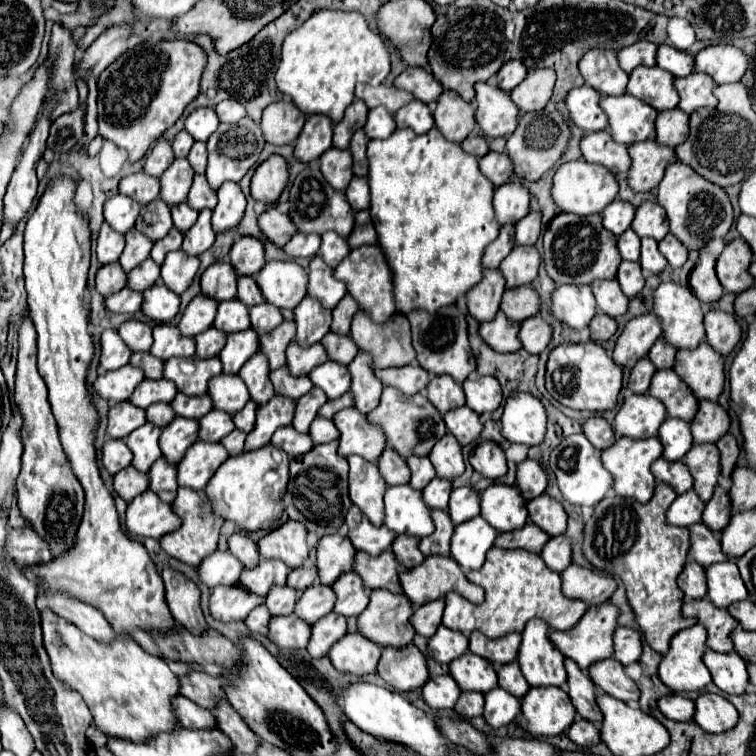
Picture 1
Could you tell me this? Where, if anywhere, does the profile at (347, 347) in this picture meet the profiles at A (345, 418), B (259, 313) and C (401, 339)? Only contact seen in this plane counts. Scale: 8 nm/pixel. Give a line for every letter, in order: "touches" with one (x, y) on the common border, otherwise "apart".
A: apart
B: apart
C: touches (354, 342)

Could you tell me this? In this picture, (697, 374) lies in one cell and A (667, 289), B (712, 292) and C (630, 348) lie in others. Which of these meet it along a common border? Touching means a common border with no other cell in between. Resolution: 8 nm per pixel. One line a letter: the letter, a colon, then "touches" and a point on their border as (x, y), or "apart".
A: touches (691, 348)
B: apart
C: apart

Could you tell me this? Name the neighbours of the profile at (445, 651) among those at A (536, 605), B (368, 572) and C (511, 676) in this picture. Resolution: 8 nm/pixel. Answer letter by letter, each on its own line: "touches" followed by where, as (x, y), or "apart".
A: touches (455, 630)
B: apart
C: apart

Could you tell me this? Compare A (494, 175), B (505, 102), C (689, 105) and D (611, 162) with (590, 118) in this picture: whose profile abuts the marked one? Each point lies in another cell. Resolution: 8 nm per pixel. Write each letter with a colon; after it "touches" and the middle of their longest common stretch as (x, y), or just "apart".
A: apart
B: apart
C: apart
D: touches (595, 131)

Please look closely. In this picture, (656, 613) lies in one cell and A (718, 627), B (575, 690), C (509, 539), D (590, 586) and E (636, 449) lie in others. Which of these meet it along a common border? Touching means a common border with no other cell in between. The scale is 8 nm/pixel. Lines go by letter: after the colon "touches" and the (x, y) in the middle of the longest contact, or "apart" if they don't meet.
A: touches (687, 616)
B: apart
C: apart
D: touches (605, 572)
E: touches (635, 499)

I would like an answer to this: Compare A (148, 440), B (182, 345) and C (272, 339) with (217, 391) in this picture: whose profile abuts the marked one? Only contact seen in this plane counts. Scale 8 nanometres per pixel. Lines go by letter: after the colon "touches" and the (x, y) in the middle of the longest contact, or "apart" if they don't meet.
A: apart
B: apart
C: apart

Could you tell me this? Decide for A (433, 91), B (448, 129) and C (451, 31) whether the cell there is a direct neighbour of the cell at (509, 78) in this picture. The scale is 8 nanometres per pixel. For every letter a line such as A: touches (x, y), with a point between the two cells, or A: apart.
A: apart
B: apart
C: touches (498, 70)

